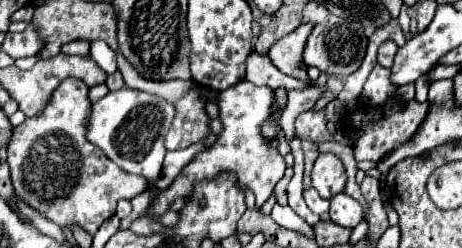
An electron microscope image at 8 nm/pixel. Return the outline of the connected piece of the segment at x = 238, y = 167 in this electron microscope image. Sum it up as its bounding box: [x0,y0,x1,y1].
[145,79,285,221]

